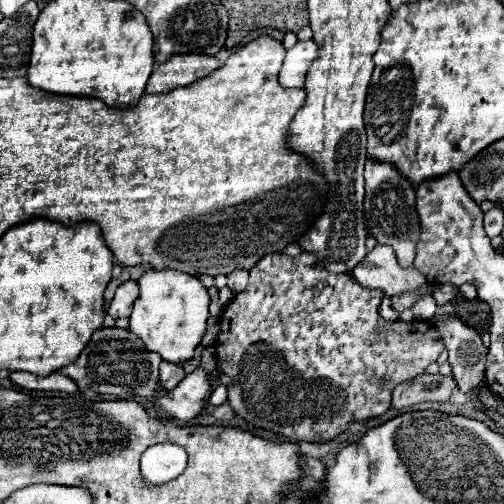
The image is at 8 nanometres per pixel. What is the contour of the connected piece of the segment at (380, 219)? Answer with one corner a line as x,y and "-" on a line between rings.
365,164
365,222
379,244
389,244
401,266
415,260
415,244
419,240
419,216
415,212
415,188
395,172
389,164

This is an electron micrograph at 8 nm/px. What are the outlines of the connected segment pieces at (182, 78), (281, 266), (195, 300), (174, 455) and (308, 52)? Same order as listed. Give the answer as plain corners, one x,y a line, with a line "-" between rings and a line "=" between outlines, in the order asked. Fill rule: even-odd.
185,54
171,56
165,64
155,66
145,92
147,94
167,94
179,86
189,86
199,78
209,76
219,68
219,60
207,54
=
301,252
299,256
287,256
287,254
275,254
275,256
263,256
263,260
259,260
259,264
255,264
249,270
249,281
245,292
237,294
233,298
233,302
225,308
225,316
223,316
223,326
215,344
215,354
217,354
217,368
219,372
227,374
233,378
233,384
229,386
229,404
231,408
243,416
251,426
269,430
281,438
293,438
295,442
313,442
317,438
323,440
333,440
337,438
341,432
345,432
355,420
369,420
375,416
385,414
391,408
391,392
397,384
401,382
409,382
413,380
417,374
423,374
425,368
435,362
439,358
439,354
443,352
443,342
439,340
439,332
435,332
435,328
429,322
385,322
379,316
379,302
381,302
383,294
379,290
365,290
359,288
359,284
355,284
353,276
339,276
339,274
331,274
327,272
315,254
311,252
=
147,270
139,278
141,296
133,304
129,318
131,332
139,336
149,352
157,352
163,360
185,364
193,358
195,348
205,336
209,318
209,294
199,278
175,270
=
155,444
141,456
143,480
149,484
163,484
179,476
187,466
187,452
177,444
=
313,40
297,42
291,50
287,50
285,62
279,70
279,84
285,88
301,88
307,68
315,58
315,52
317,52
317,46
313,44

